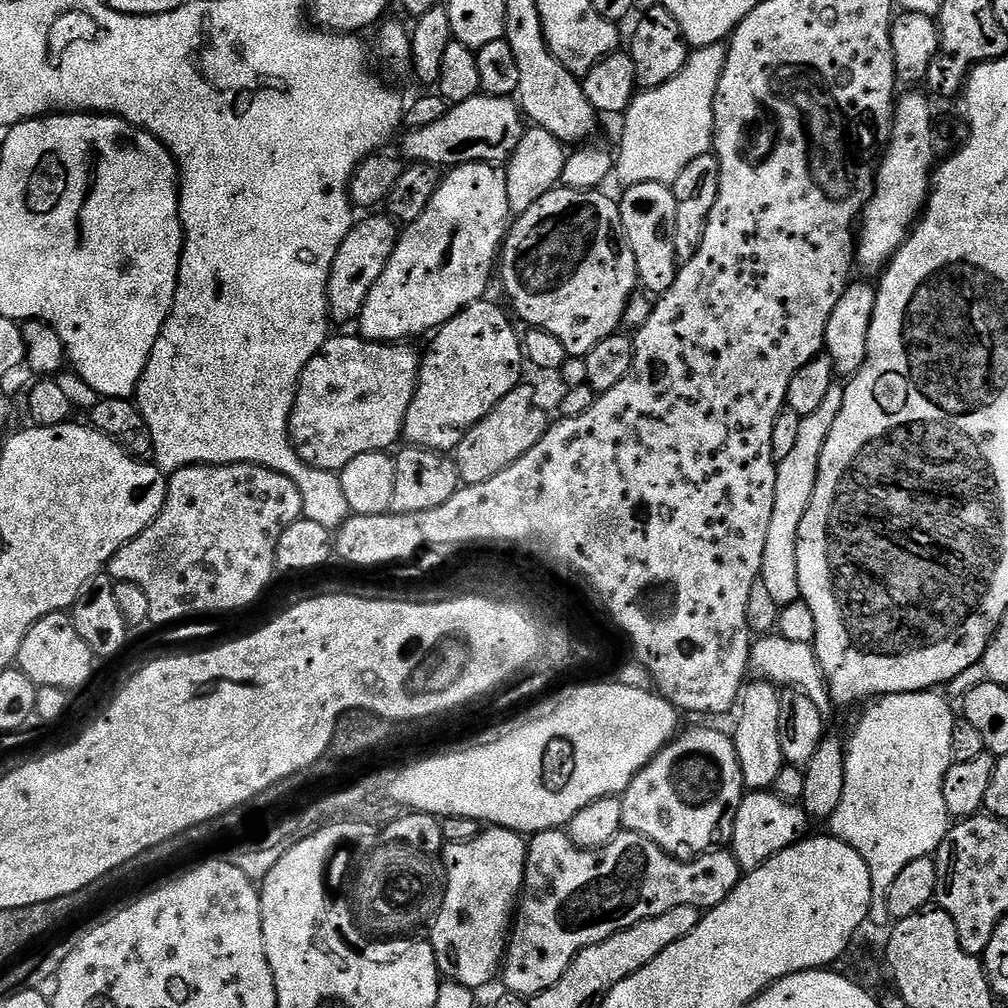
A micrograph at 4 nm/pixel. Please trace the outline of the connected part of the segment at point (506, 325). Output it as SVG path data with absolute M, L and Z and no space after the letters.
M478 300L469 308L464 308L431 337L432 345L428 353L423 353L416 393L404 423L403 439L409 445L428 448L432 452L451 453L478 421L486 418L486 414L490 414L490 410L494 410L494 406L498 406L510 390L521 384L520 371L526 368L521 333L512 329L513 317L507 311L504 313L498 305L491 304L490 300Z

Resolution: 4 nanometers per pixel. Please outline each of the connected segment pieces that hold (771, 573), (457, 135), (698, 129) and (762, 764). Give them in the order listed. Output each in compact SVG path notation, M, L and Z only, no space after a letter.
M837 382L830 386L824 401L818 405L814 414L801 416L798 426L798 439L792 453L782 458L776 466L774 482L774 514L770 517L770 531L766 534L766 550L762 554L762 570L760 578L766 582L766 591L778 602L781 610L788 604L800 600L798 586L798 526L802 526L802 518L810 506L810 498L814 498L814 486L818 482L818 466L822 458L822 446L826 446L826 437L830 435L830 426L834 426L834 418L842 410L844 401L844 384Z
M481 94L461 104L451 105L447 114L431 126L405 131L403 159L437 166L496 164L509 159L524 136L525 129L525 117L515 99Z
M724 44L689 51L686 66L670 82L637 91L628 111L623 113L620 153L614 156L614 176L621 180L621 185L654 182L671 186L694 158L713 151L714 94L718 94L718 78L722 78L727 53Z
M752 678L745 683L738 701L738 713L734 743L738 762L742 770L745 789L754 792L766 792L784 769L784 755L782 754L782 738L778 734L778 721L782 715L780 692L777 685L761 682Z

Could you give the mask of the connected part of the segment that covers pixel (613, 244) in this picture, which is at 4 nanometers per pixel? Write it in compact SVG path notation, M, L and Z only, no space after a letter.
M557 186L552 191L543 194L542 198L538 198L529 208L523 209L511 221L508 234L504 237L502 255L498 260L498 276L499 279L500 276L504 279L504 288L508 291L509 298L512 299L513 309L511 308L511 311L517 317L520 315L525 320L525 325L541 328L550 334L554 334L554 338L558 338L558 342L562 342L562 346L566 346L569 357L585 357L590 350L594 350L594 346L598 346L598 342L602 342L602 338L617 335L624 324L626 306L630 302L630 298L637 295L638 292L634 254L629 250L628 241L625 240L624 233L620 227L620 205L615 199L611 200L610 197L603 196L602 192L600 190L584 191L582 189Z

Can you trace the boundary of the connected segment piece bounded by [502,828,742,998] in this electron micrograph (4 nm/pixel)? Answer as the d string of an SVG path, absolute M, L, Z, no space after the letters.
M551 828L545 832L535 833L527 841L527 846L528 857L526 858L526 870L524 871L524 887L518 901L518 911L515 913L514 923L510 929L508 946L502 965L502 980L504 976L504 984L508 987L505 989L511 995L523 996L525 998L537 996L539 992L545 992L550 986L554 986L554 982L558 982L558 978L562 978L562 974L566 974L566 970L573 958L586 946L594 946L598 942L602 942L606 938L610 938L630 926L634 926L646 918L658 918L658 914L666 914L666 910L674 910L678 906L690 906L691 908L699 908L701 910L718 906L734 890L734 886L738 886L742 875L740 863L732 857L731 851L724 850L724 852L716 852L717 850L709 850L702 856L682 861L669 854L659 844L655 844L650 838L627 830L621 830L614 839L601 848L579 848L572 844L567 831Z

